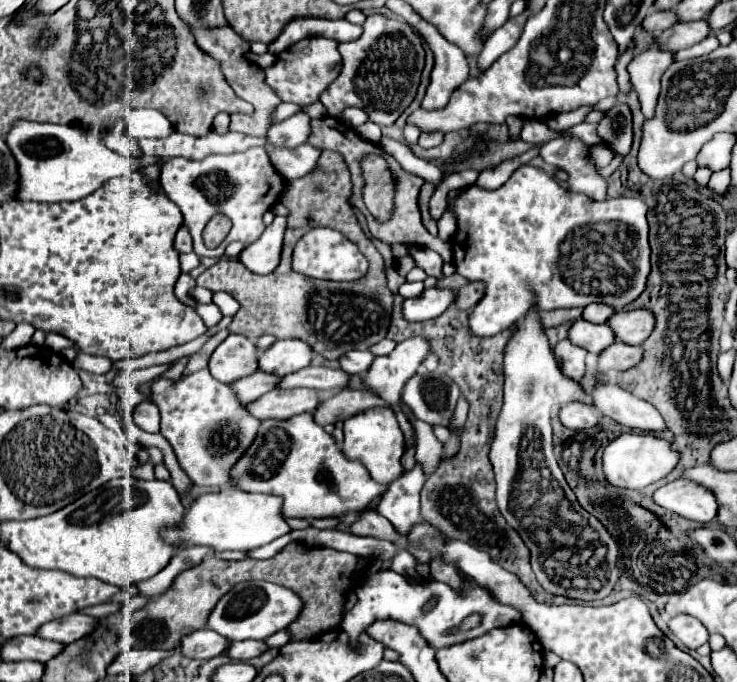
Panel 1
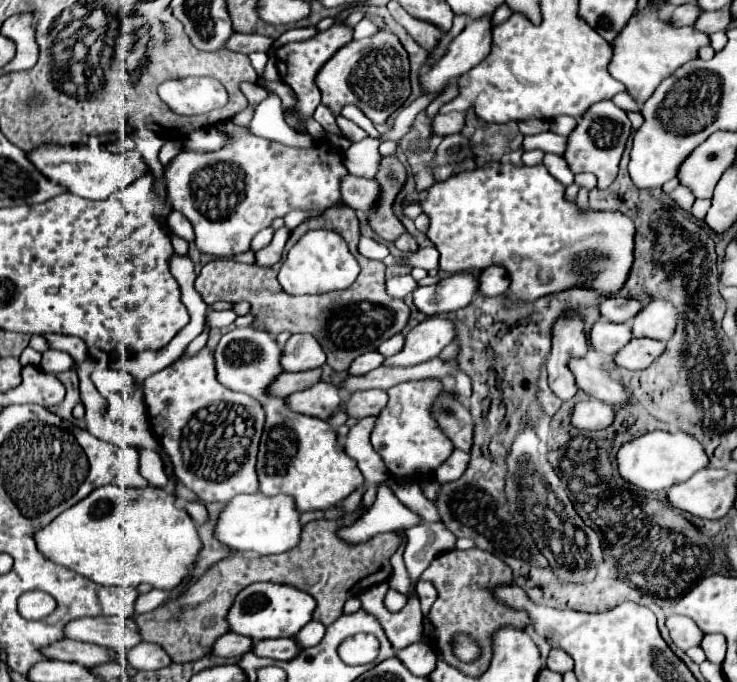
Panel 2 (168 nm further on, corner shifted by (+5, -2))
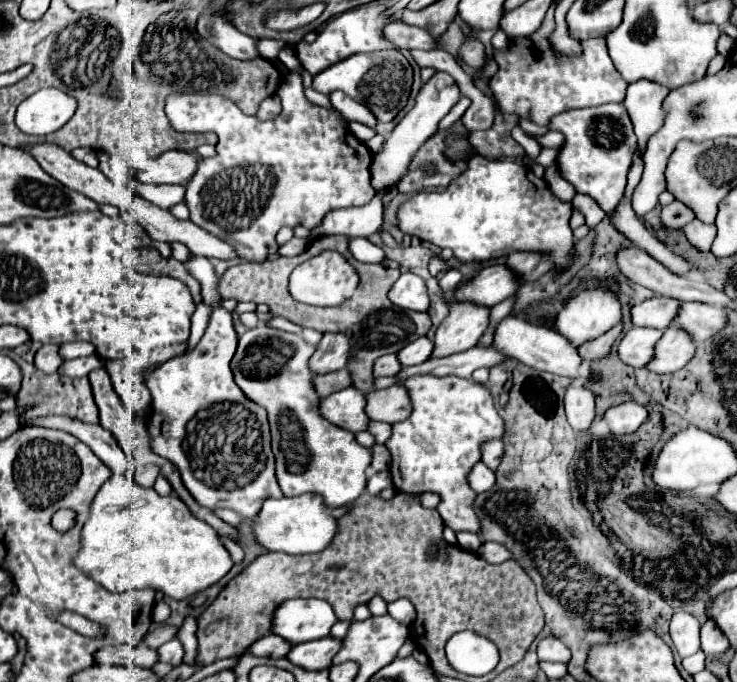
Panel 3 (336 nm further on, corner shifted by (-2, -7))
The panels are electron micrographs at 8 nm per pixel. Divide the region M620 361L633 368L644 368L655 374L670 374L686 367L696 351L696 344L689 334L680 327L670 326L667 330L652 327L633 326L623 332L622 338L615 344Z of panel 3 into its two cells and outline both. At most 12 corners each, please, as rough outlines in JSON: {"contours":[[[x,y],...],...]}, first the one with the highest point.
{"contours":[[[637,326],[615,344],[620,361],[633,368],[651,362],[663,332]],[[670,326],[644,366],[655,374],[686,367],[696,344]]]}

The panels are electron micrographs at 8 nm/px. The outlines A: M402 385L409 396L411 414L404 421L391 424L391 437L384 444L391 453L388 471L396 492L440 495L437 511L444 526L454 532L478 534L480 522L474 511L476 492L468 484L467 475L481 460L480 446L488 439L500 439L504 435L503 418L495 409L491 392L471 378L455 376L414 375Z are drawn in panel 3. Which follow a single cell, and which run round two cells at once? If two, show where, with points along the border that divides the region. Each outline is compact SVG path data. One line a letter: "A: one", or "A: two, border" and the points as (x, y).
A: one

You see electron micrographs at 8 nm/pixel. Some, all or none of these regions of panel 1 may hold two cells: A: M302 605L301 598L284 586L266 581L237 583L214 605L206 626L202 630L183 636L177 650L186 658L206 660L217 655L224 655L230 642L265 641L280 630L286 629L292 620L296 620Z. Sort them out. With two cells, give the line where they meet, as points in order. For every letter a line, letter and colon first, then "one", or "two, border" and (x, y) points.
A: two, border (204, 628), (216, 631), (229, 642)

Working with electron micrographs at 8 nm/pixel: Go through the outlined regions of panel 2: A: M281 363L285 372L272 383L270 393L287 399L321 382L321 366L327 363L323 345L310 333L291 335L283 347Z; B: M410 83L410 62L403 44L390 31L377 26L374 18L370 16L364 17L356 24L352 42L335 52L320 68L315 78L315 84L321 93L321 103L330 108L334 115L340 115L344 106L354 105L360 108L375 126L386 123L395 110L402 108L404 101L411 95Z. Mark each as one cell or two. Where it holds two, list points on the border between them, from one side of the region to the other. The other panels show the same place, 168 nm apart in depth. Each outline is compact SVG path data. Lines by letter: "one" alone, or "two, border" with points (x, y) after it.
A: two, border (320, 367), (302, 371), (285, 372)
B: two, border (381, 30), (368, 37), (353, 39)

